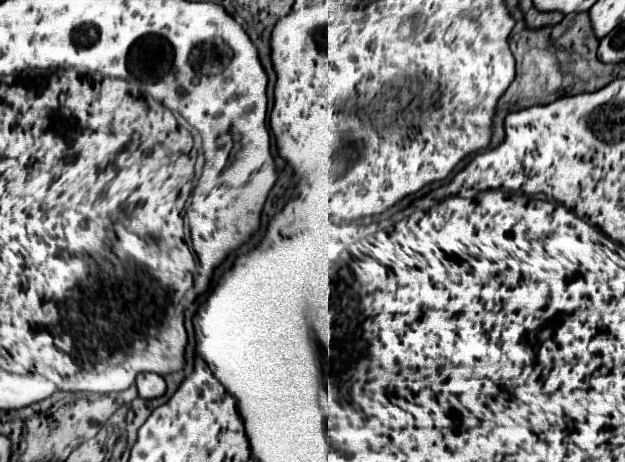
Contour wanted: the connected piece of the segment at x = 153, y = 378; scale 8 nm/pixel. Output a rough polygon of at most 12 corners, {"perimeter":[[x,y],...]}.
{"perimeter":[[138,374],[138,396],[158,398],[166,392],[160,374]]}

